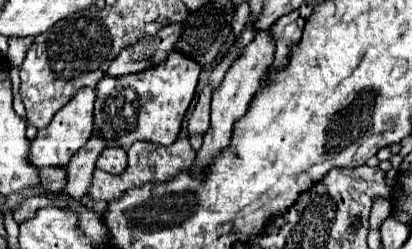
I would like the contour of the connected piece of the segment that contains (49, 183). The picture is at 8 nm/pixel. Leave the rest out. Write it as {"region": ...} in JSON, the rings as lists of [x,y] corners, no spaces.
{"region":[[[43,167],[39,175],[41,175],[41,185],[45,191],[61,191],[67,181],[65,167]]]}

